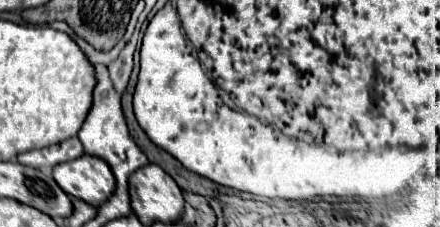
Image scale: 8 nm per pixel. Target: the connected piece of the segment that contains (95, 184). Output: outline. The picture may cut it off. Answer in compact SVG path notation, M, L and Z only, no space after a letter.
M81 155L75 161L55 165L53 179L67 195L73 195L93 207L105 203L115 189L115 177L109 165L91 155Z

